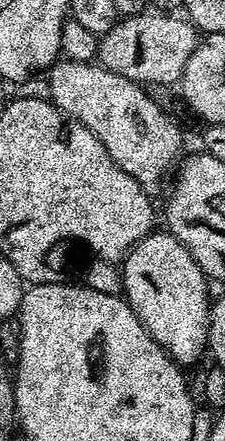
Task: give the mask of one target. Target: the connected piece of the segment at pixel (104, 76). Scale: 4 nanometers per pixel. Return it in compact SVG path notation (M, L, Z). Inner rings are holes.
M64 57L58 58L49 67L47 80L49 83L48 98L64 115L69 116L76 123L83 124L87 129L91 129L91 133L95 133L95 137L99 137L103 149L107 149L107 153L111 153L111 161L115 161L115 165L119 165L119 169L123 169L123 173L135 177L135 181L139 181L139 185L144 191L150 193L156 192L156 187L163 186L162 188L164 188L166 186L171 172L178 166L179 160L182 158L181 131L177 128L178 120L168 111L163 110L149 96L148 90L142 84L131 81L119 73L111 73L96 62L80 63Z

